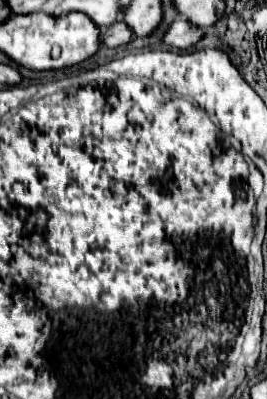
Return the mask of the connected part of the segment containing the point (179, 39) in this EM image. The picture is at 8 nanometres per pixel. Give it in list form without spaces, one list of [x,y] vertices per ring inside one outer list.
[[[177,17],[169,25],[169,31],[165,33],[163,41],[177,49],[189,49],[189,47],[195,47],[203,37],[205,37],[205,31],[201,27],[185,21],[183,17]]]

